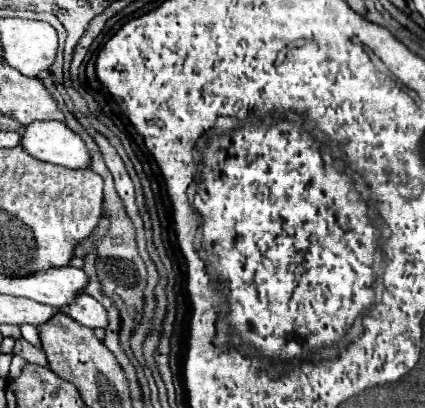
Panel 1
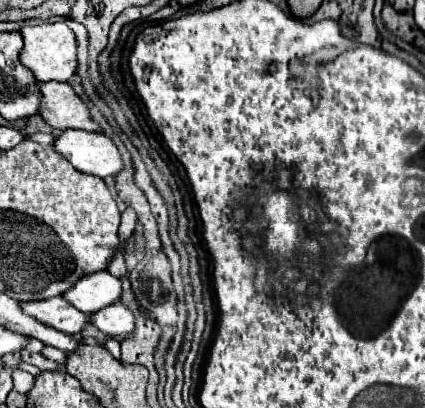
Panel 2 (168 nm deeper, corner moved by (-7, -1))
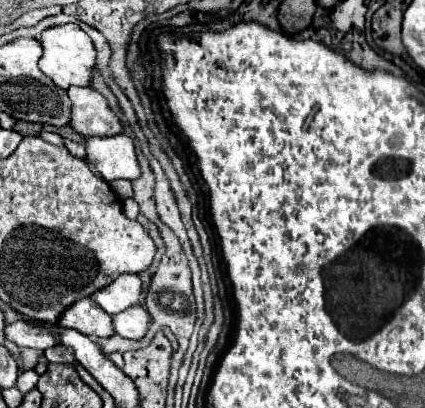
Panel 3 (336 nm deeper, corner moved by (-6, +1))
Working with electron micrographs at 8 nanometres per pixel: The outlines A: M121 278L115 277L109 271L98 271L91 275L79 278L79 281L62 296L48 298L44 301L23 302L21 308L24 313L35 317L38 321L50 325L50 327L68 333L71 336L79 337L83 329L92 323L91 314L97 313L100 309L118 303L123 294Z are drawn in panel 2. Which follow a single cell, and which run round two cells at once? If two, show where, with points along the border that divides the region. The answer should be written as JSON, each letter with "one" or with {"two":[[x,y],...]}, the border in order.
{"A":{"two":[[62,296],[76,308],[90,316]]}}

